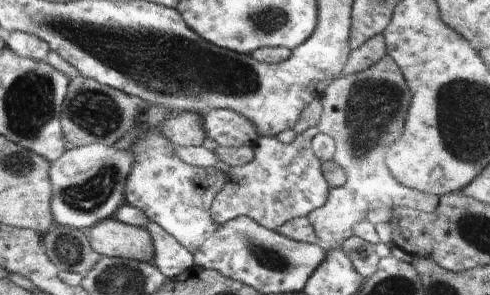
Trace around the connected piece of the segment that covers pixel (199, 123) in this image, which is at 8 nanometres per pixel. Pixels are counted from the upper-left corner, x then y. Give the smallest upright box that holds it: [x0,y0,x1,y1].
[158,112,207,147]

